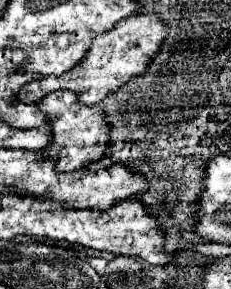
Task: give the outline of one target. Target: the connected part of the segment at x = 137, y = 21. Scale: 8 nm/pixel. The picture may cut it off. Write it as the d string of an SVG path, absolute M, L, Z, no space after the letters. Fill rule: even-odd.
M128 16L126 20L120 20L110 28L110 32L100 32L94 36L94 44L90 46L90 52L86 52L86 60L82 64L76 64L70 68L70 72L64 72L58 76L46 76L40 80L32 80L22 92L18 92L18 100L24 104L36 104L44 94L50 94L54 90L74 90L78 92L78 100L82 104L96 104L106 94L116 90L120 84L126 84L136 74L144 74L150 60L160 50L160 44L166 40L168 28L162 26L160 18L154 16Z

